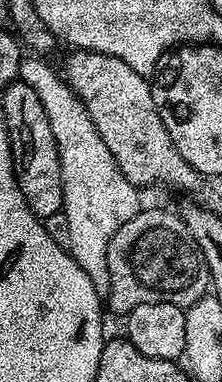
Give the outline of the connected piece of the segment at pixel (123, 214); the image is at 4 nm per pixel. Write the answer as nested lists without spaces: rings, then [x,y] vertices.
[[[19,70],[19,78],[25,84],[29,84],[29,88],[33,88],[33,92],[37,92],[37,97],[41,100],[41,108],[45,110],[45,116],[49,118],[49,128],[53,130],[53,140],[57,144],[57,152],[61,156],[61,176],[63,177],[61,214],[62,217],[67,217],[67,238],[71,241],[69,253],[73,260],[77,260],[79,267],[87,273],[89,280],[93,280],[93,288],[97,288],[99,295],[106,296],[111,287],[107,271],[109,244],[113,240],[117,228],[121,228],[121,224],[129,224],[129,220],[133,220],[133,216],[139,214],[141,209],[140,191],[129,180],[125,180],[125,176],[119,171],[113,160],[113,152],[109,152],[109,148],[105,148],[101,136],[91,134],[91,127],[94,126],[93,120],[89,115],[83,118],[83,113],[87,109],[84,107],[79,110],[81,100],[77,95],[71,98],[73,91],[70,86],[65,90],[63,87],[67,85],[66,82],[59,86],[63,78],[60,78],[58,82],[39,82],[39,70]]]

